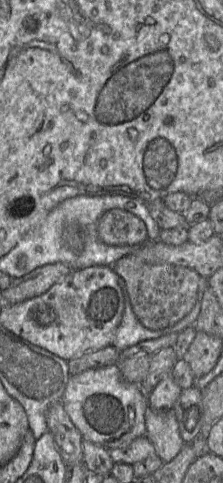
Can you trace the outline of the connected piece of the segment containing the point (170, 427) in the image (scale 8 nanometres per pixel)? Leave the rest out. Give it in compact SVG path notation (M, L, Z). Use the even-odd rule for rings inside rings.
M148 407L145 421L146 436L153 443L156 454L164 463L170 462L185 445L174 409L154 411Z

